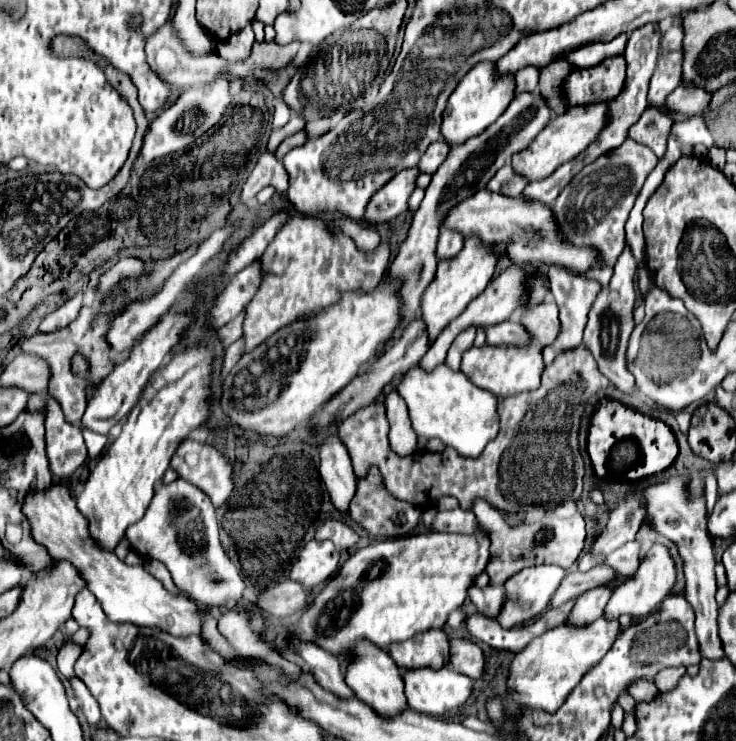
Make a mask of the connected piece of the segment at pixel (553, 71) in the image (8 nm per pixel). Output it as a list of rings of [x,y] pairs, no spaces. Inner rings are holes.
[[[552,62],[544,68],[540,68],[540,94],[544,96],[546,104],[552,106],[552,112],[560,114],[566,110],[564,106],[564,98],[560,98],[560,82],[564,82],[564,76],[568,76],[572,72],[574,66],[568,66],[568,62]]]

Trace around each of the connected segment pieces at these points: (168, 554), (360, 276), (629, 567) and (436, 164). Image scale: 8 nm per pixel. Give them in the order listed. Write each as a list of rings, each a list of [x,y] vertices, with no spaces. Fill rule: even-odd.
[[[182,478],[166,486],[164,484],[156,486],[156,494],[144,518],[126,530],[126,538],[130,540],[132,548],[140,556],[150,556],[154,560],[160,560],[170,570],[176,586],[182,592],[186,592],[196,604],[202,604],[206,608],[220,608],[228,600],[238,602],[242,598],[244,580],[240,578],[238,568],[226,556],[218,540],[220,528],[218,528],[216,510],[212,502],[204,502],[204,498],[206,498],[204,492],[196,490],[196,486],[192,486],[190,482],[184,482]],[[182,502],[186,502],[188,506]]]
[[[288,212],[288,220],[258,258],[262,282],[244,310],[244,352],[252,352],[292,322],[320,314],[324,308],[336,304],[348,290],[374,290],[384,280],[388,258],[390,248],[386,244],[380,244],[374,252],[362,252],[348,236],[328,234],[322,218]]]
[[[628,542],[628,546],[620,546],[620,550],[614,550],[606,564],[616,568],[622,576],[632,576],[638,570],[638,542]]]
[[[444,140],[432,142],[432,144],[428,146],[428,150],[422,154],[422,158],[420,158],[420,162],[418,162],[418,170],[420,170],[422,174],[434,174],[434,172],[440,168],[440,164],[444,162],[448,150],[450,150],[450,146],[448,146]]]

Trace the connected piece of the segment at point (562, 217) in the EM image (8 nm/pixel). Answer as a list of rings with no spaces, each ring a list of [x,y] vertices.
[[[626,140],[620,148],[614,148],[614,158],[610,160],[610,164],[606,160],[606,154],[586,164],[556,198],[552,214],[564,242],[576,248],[592,248],[602,260],[600,266],[586,270],[584,278],[596,280],[596,274],[612,274],[618,256],[626,248],[624,224],[646,176],[656,166],[656,162],[658,158],[646,146],[636,144],[634,140]]]

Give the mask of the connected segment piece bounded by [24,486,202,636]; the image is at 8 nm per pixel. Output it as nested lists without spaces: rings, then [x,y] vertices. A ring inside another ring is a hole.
[[[52,486],[44,492],[28,494],[24,502],[24,514],[30,520],[32,536],[46,546],[54,560],[68,560],[84,578],[88,590],[98,598],[104,614],[112,622],[132,622],[136,626],[156,626],[168,630],[168,634],[200,634],[202,618],[198,606],[186,596],[170,594],[162,582],[148,574],[142,566],[128,566],[118,560],[114,552],[108,552],[92,540],[88,532],[88,520],[76,508],[74,498],[66,486]]]

